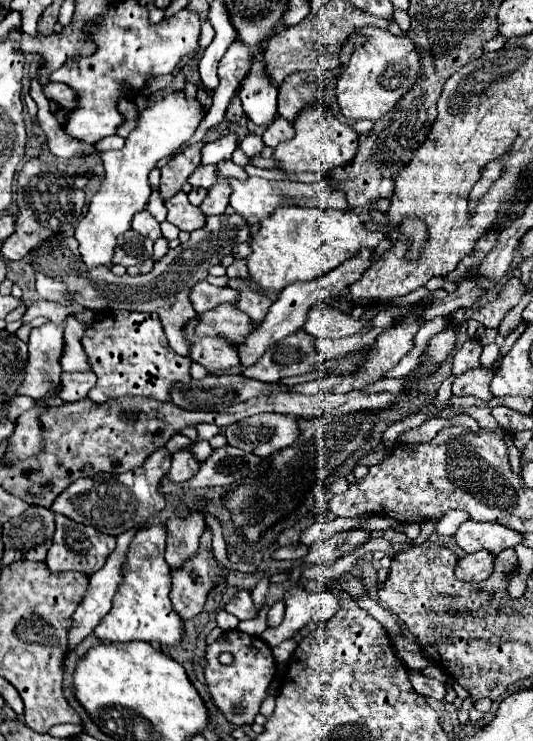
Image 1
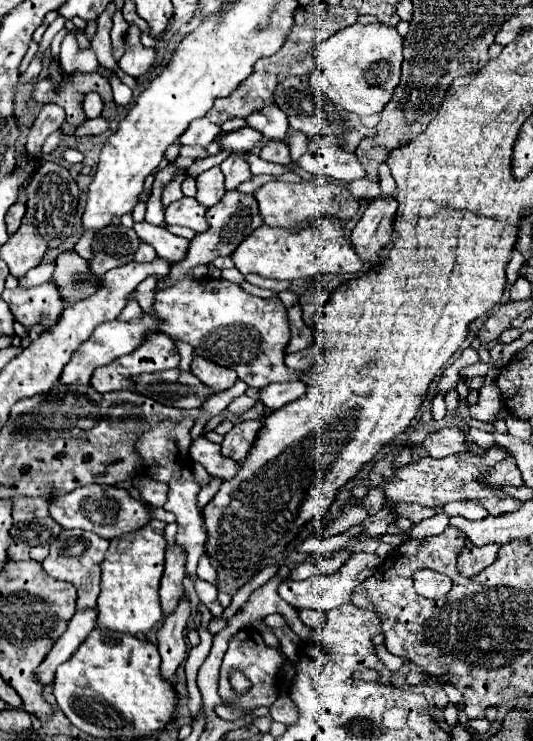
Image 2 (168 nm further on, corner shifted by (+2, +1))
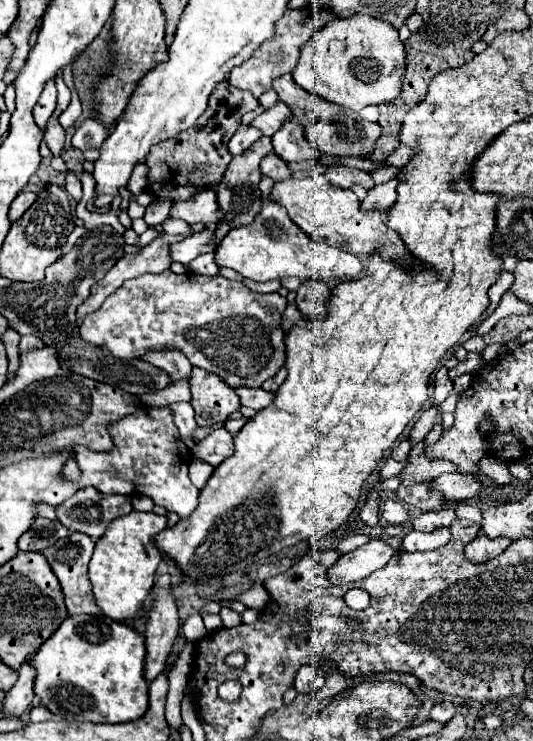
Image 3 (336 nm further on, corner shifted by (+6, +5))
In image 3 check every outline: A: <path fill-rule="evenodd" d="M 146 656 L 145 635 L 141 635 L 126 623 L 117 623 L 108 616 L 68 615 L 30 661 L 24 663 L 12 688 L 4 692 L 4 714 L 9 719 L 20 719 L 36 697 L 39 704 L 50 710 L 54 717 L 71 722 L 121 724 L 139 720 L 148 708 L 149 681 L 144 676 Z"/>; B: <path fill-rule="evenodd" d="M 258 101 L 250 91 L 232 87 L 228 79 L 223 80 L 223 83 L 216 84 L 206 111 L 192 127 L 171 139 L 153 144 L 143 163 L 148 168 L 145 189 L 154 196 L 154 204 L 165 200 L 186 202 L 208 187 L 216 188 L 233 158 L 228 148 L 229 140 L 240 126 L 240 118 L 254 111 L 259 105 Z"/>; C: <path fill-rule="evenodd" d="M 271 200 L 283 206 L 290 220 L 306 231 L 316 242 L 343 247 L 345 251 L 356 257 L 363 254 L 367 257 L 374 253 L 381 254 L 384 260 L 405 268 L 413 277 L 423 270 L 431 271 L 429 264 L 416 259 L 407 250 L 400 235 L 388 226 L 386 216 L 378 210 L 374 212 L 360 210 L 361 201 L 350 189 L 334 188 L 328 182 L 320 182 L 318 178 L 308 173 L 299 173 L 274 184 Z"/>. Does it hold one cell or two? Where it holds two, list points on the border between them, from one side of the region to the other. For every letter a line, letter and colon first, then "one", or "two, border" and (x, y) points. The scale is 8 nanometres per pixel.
A: two, border (29, 661), (35, 670), (34, 685), (32, 687), (35, 697)
B: one
C: one

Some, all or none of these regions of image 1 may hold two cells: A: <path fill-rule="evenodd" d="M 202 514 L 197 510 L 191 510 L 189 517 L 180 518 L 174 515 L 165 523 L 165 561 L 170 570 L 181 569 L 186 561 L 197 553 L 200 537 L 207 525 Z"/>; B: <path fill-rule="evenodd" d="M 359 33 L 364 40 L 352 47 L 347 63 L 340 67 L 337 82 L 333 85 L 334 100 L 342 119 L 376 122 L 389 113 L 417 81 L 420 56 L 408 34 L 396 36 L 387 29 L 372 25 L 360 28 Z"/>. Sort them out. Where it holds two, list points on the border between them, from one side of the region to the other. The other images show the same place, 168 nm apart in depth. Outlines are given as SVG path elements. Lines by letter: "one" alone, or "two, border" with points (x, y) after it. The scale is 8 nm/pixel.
A: one
B: one

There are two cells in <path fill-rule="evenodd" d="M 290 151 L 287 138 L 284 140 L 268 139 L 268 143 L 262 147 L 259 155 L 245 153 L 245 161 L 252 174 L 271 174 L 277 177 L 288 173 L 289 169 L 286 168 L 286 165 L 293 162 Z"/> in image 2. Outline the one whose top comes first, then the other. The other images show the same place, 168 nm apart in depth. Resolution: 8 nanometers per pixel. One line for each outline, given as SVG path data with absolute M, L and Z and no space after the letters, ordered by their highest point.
M287 138L284 140L268 139L268 143L262 147L259 156L267 162L289 165L293 162L290 151L290 145L287 142Z
M245 153L245 161L247 161L248 167L250 167L250 172L252 172L252 174L271 174L277 177L281 174L285 174L286 172L288 173L289 171L289 169L286 168L286 165L267 162L256 154Z

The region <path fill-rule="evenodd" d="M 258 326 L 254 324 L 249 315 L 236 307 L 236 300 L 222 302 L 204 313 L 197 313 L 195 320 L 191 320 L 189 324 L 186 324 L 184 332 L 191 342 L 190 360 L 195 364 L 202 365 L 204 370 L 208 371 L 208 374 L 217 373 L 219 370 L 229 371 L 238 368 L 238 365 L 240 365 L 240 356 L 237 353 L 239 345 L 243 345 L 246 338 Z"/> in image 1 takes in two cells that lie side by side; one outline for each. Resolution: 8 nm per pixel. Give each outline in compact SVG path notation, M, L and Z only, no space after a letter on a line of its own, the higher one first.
M236 300L222 302L204 313L197 313L195 320L195 326L192 327L195 336L222 337L237 349L259 326L236 307Z
M196 320L186 324L184 334L191 342L189 357L195 364L200 364L208 374L219 370L229 371L238 368L240 356L237 348L231 346L222 337L199 337L192 333Z

